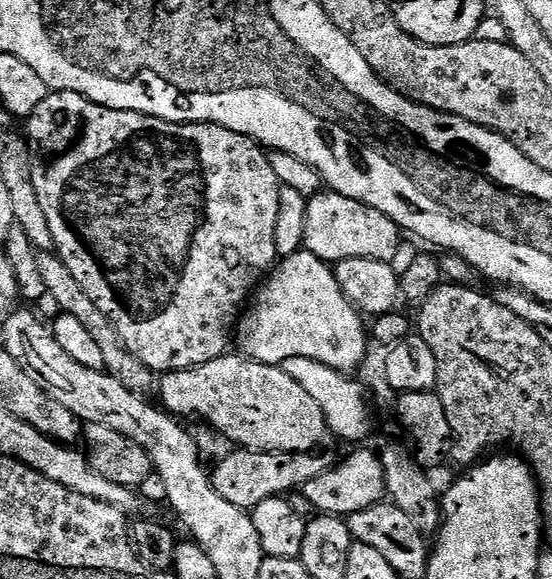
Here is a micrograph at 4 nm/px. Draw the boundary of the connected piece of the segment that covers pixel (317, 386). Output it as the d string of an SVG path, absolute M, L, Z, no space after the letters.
M294 356L293 359L283 361L281 368L317 400L317 405L326 417L328 430L334 436L336 434L345 441L351 441L353 445L366 442L363 440L371 433L373 419L367 395L361 384L351 381L355 379L348 374L339 373L319 360L305 359L304 356Z

